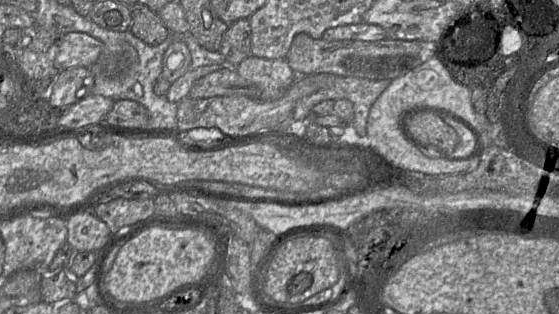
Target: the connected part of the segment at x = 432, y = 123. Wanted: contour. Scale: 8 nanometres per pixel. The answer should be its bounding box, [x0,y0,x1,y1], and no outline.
[406,113,459,152]

